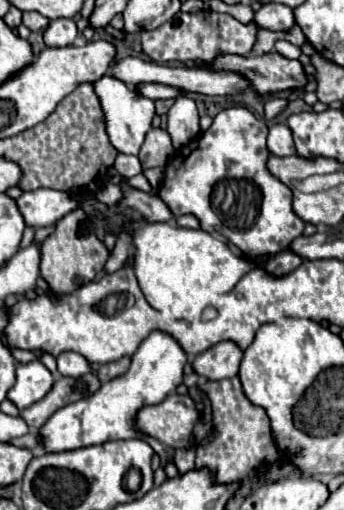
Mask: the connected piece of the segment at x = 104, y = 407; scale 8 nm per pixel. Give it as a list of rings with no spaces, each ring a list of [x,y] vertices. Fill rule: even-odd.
[[[158,330],[152,332],[134,352],[132,364],[126,374],[110,382],[104,382],[96,394],[60,408],[40,428],[40,434],[44,438],[44,448],[50,452],[56,452],[56,450],[74,450],[80,446],[104,444],[108,440],[138,438],[148,442],[154,448],[154,452],[160,454],[162,464],[166,464],[166,460],[172,456],[172,450],[166,450],[162,442],[140,432],[136,428],[136,416],[142,408],[160,404],[172,390],[176,390],[176,386],[182,382],[184,364],[186,364],[186,354],[180,348],[180,344],[164,332],[158,332]]]

